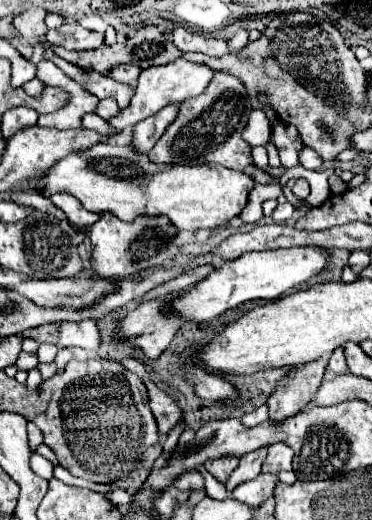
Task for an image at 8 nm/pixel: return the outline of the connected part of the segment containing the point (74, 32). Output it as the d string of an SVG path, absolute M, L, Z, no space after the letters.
M79 23L73 25L61 25L59 29L51 29L45 33L43 41L49 45L59 45L73 51L85 51L85 49L97 49L103 45L103 35L89 31L81 27Z

